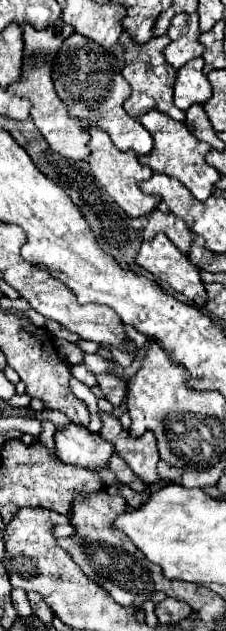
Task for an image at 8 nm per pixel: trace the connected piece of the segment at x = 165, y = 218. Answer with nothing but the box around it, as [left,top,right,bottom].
[143,209,193,253]

